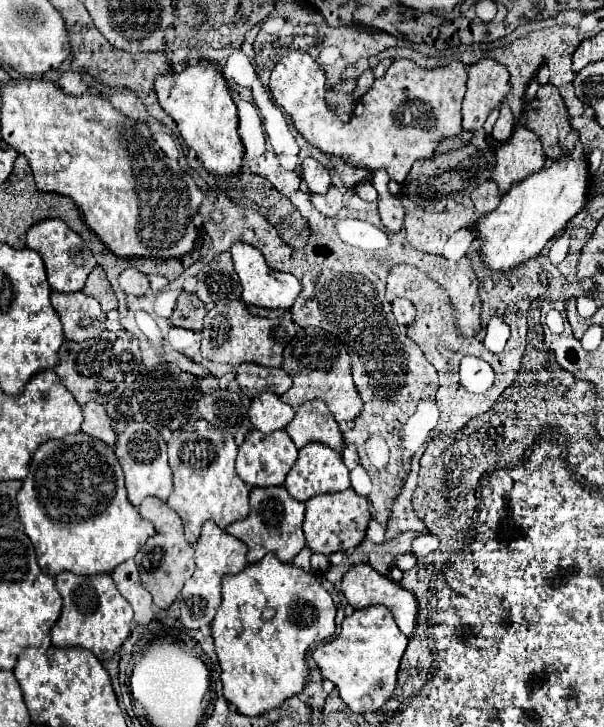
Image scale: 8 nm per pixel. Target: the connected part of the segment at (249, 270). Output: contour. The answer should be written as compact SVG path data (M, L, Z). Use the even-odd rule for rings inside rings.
M236 242L236 244L232 246L230 254L232 254L232 260L234 260L234 268L236 268L238 276L240 276L242 288L244 288L244 290L242 290L242 300L244 300L244 302L254 304L254 306L258 306L258 308L270 308L270 310L272 310L272 308L280 308L280 310L290 310L290 308L292 308L294 300L298 298L298 294L300 294L300 290L302 290L302 286L300 286L300 282L298 282L296 276L286 274L286 272L272 270L272 268L266 264L262 252L256 250L256 248L250 246L250 244Z

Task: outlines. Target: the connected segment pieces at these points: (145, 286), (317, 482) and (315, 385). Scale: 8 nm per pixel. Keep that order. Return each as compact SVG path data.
M128 268L120 274L120 290L132 296L144 296L150 290L150 282L136 268Z
M306 444L300 454L298 454L298 460L294 464L294 468L290 470L290 474L286 476L286 482L284 482L288 494L298 500L298 502L306 502L310 500L312 496L318 496L318 494L324 494L324 492L342 492L342 490L348 490L350 488L350 470L346 468L344 460L340 458L340 454L324 444Z
M302 328L294 336L294 340L284 350L284 372L294 380L294 386L282 394L282 402L290 404L292 408L298 408L300 404L308 400L322 400L334 414L336 422L348 422L354 420L362 412L362 400L358 396L358 390L352 382L350 374L350 356L344 348L344 344L328 334L322 328Z

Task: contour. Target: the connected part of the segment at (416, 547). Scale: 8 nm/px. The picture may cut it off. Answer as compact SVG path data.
M420 534L420 536L414 538L414 542L412 542L412 554L414 554L416 558L422 558L422 556L434 552L436 548L438 548L438 538L432 536L432 534Z

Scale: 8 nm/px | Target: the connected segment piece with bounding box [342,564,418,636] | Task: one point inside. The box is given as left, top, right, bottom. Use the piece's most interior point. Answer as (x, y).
(362, 587)

